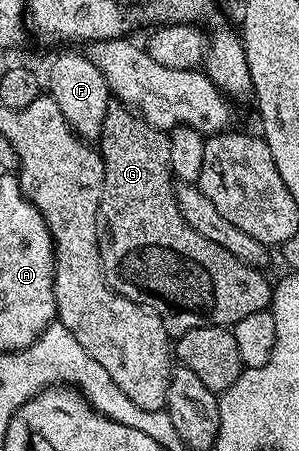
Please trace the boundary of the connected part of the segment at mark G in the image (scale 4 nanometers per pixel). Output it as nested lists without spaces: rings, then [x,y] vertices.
[[[115,100],[105,112],[97,149],[103,157],[105,168],[99,201],[99,255],[103,278],[114,294],[125,296],[154,312],[171,336],[202,326],[231,328],[235,323],[245,320],[245,316],[253,316],[253,312],[270,307],[273,286],[270,281],[267,283],[266,273],[243,263],[220,245],[213,244],[182,218],[175,199],[175,182],[169,164],[169,137],[164,131],[153,128],[131,107]]]

